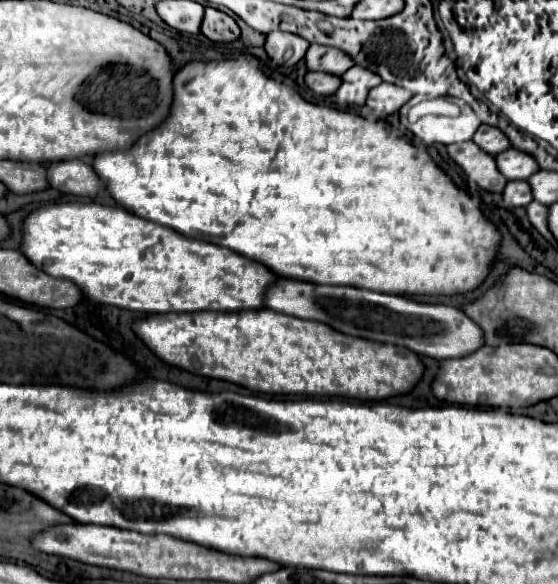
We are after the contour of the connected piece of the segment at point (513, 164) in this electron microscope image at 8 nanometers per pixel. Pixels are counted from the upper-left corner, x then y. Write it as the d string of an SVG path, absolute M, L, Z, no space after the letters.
M508 149L506 153L496 155L496 163L506 179L528 179L532 173L540 171L536 159L518 149Z

